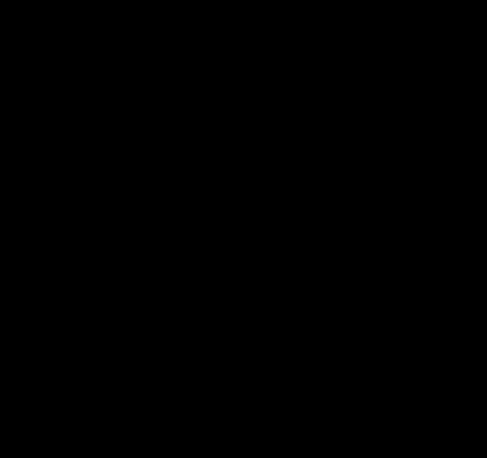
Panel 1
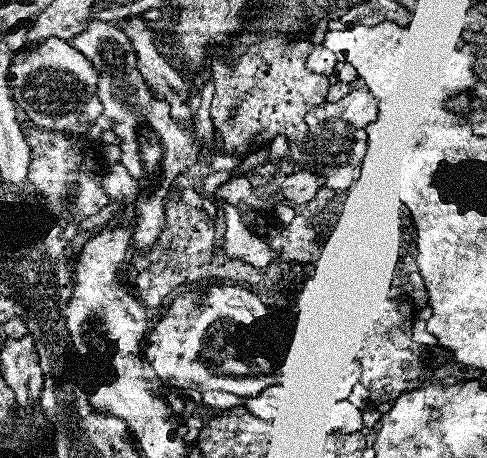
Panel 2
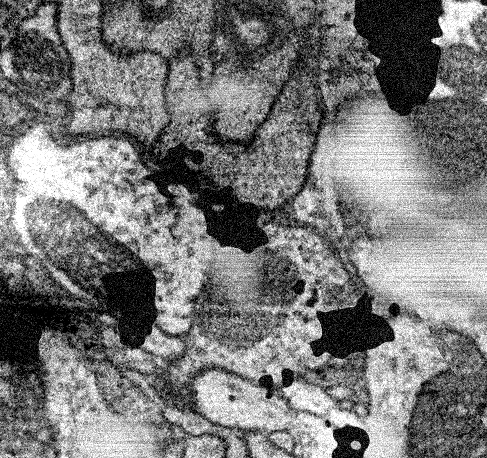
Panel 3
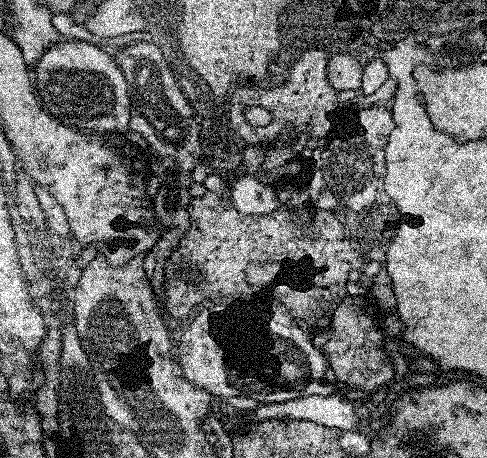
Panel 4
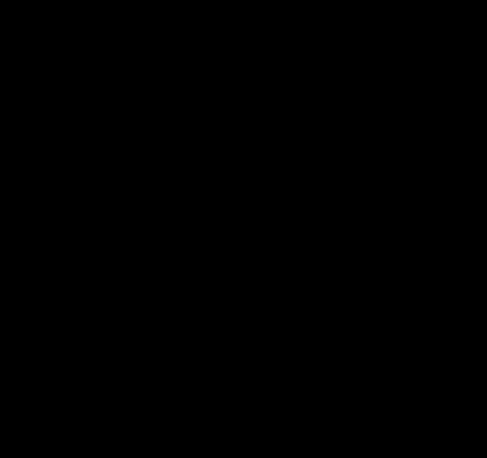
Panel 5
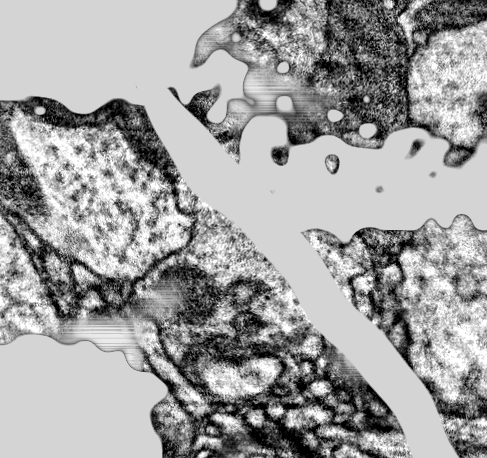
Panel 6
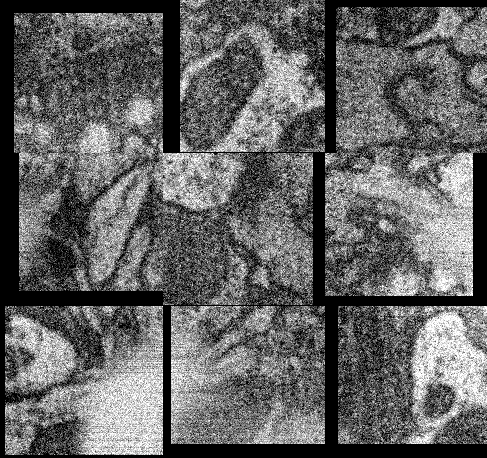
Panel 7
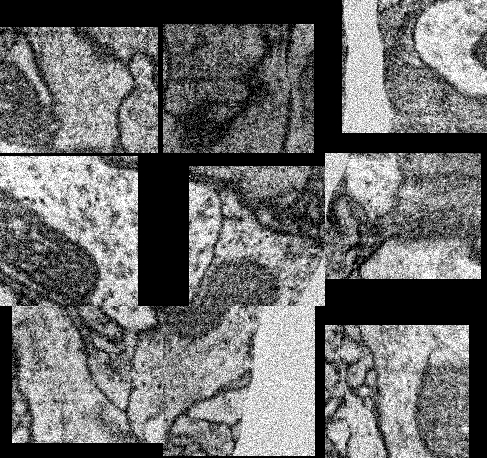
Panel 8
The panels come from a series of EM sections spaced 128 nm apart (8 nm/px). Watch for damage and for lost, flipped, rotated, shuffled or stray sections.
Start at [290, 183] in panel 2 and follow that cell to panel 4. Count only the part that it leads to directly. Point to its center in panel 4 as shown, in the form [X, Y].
[326, 202]

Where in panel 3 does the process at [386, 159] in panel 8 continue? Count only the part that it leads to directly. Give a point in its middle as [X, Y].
[371, 257]

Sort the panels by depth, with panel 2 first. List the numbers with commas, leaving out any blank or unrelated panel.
2, 4, 6, 8, 3, 7

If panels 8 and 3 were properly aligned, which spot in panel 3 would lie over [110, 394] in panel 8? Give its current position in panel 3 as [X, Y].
[123, 413]

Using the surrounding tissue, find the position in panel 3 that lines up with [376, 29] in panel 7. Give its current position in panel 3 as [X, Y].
[47, 89]

